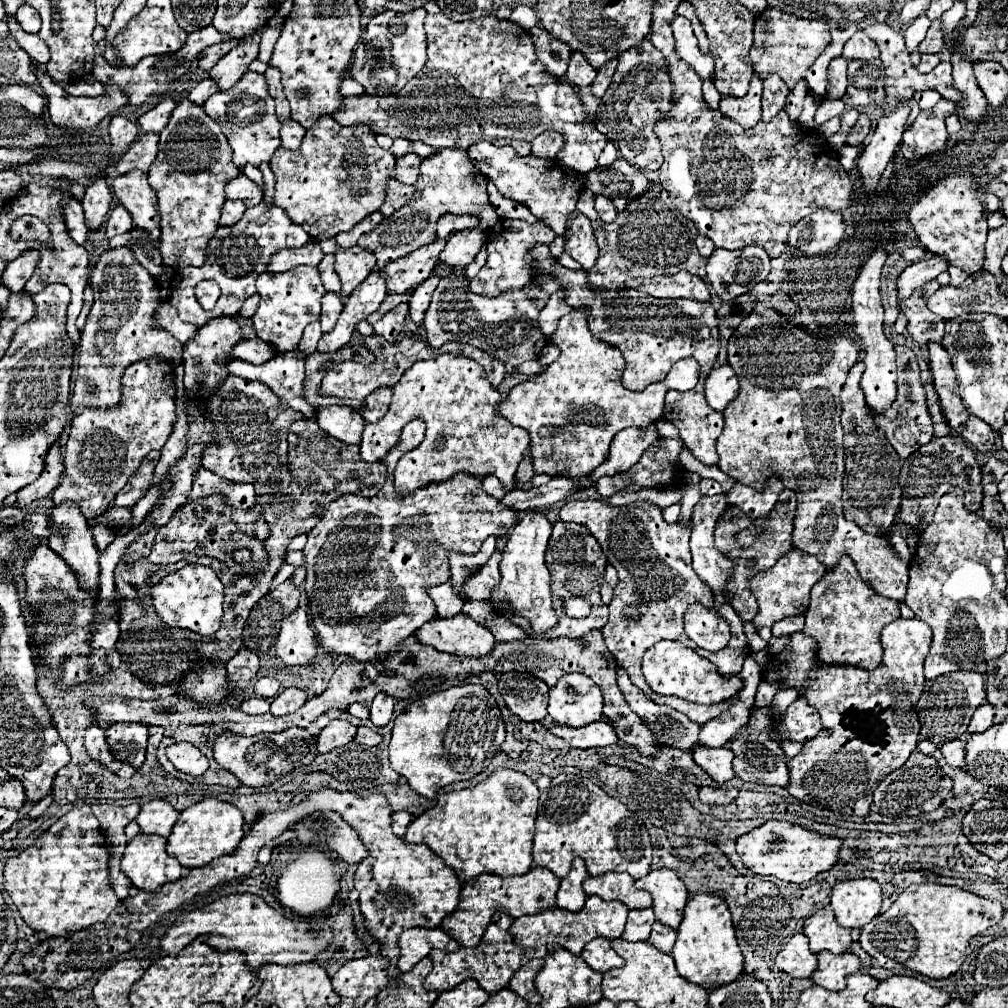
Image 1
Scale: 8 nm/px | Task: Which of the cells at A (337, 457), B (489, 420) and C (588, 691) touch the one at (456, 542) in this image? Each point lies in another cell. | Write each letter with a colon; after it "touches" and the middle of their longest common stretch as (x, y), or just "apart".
A: touches (355, 495)
B: touches (415, 448)
C: apart

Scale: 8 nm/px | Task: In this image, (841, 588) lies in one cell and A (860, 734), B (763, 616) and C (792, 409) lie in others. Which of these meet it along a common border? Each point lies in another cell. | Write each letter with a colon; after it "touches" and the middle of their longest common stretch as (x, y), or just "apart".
A: touches (818, 649)
B: touches (811, 590)
C: touches (864, 580)

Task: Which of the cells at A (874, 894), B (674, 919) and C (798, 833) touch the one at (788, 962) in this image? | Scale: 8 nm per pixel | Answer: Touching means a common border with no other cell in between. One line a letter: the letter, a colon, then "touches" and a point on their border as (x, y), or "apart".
A: apart
B: apart
C: apart

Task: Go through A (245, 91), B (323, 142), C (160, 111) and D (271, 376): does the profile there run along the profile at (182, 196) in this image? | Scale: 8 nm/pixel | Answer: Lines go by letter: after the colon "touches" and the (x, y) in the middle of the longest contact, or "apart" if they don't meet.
A: touches (222, 134)
B: apart
C: touches (170, 117)
D: apart

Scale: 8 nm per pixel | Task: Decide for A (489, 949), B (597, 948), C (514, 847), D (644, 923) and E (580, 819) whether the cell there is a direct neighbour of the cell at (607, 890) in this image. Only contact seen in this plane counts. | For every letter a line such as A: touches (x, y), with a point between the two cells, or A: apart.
A: apart
B: apart
C: apart
D: touches (640, 908)
E: touches (614, 871)

